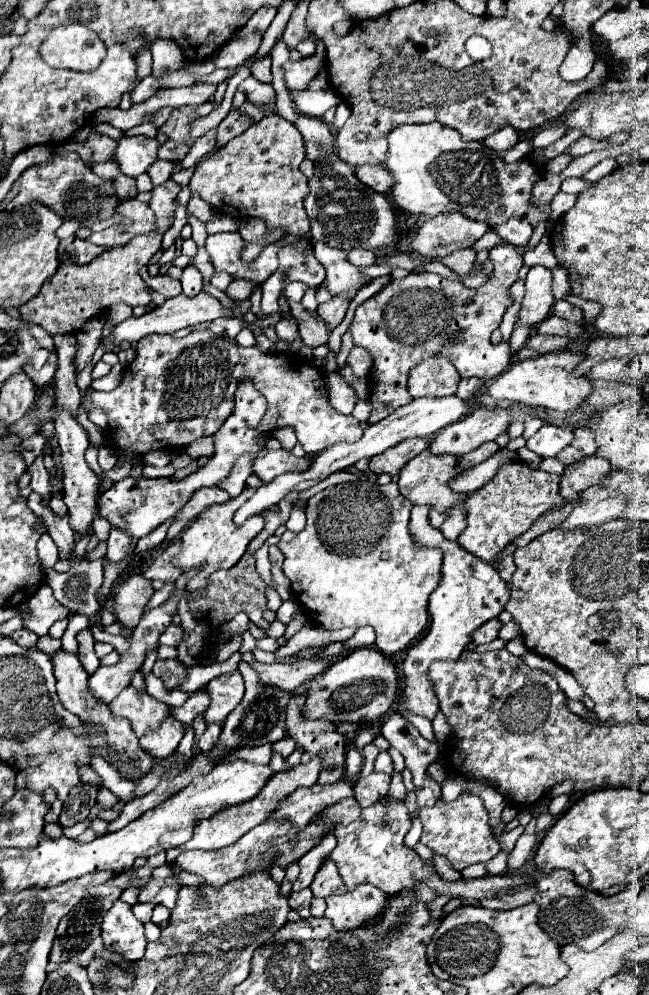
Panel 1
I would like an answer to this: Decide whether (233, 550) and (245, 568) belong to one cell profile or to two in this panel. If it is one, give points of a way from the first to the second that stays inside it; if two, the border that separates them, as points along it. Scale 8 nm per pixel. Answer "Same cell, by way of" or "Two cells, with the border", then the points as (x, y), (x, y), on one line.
Two cells, with the border (207, 582), (209, 576), (213, 575), (213, 572), (229, 570), (229, 568), (235, 566), (244, 556), (251, 540), (258, 536), (265, 526)

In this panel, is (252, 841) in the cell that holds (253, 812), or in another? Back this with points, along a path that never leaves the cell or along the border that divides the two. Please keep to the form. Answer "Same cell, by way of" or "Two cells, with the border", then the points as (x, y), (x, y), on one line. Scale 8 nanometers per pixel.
Two cells, with the border (182, 851), (190, 849), (222, 850), (223, 848), (232, 847), (247, 832), (270, 819)

